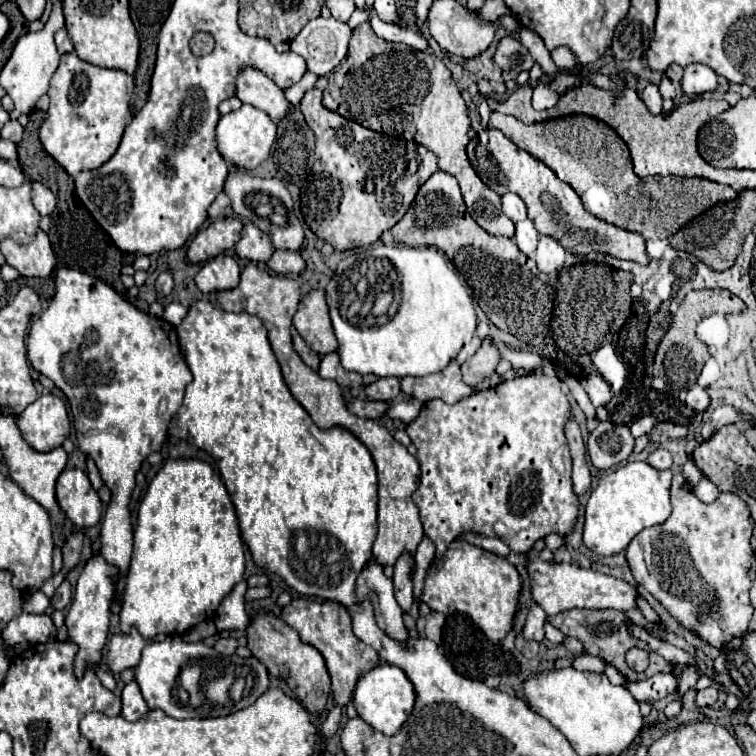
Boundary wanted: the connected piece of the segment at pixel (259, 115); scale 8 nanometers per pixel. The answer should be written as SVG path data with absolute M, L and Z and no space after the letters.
M242 104L242 108L238 108L236 112L222 116L216 130L218 152L222 154L222 158L244 170L252 170L258 164L262 164L268 158L274 140L276 140L276 124L266 112L254 108L252 104Z

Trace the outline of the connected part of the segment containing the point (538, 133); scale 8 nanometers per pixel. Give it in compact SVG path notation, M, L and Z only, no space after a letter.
M492 112L488 126L498 128L518 148L526 150L528 154L532 154L534 158L544 162L548 168L552 168L554 174L562 182L566 182L574 188L574 192L580 196L584 208L590 214L614 224L618 228L638 232L646 240L670 238L686 222L690 222L692 218L696 218L698 214L708 210L710 206L714 206L718 202L734 200L734 190L730 186L710 182L710 180L704 180L704 178L682 178L682 176L646 176L646 178L638 178L632 172L632 160L630 160L630 152L628 152L628 146L624 144L624 140L608 124L604 124L602 120L596 120L592 116L562 116L562 118L546 120L546 122L540 122L540 124L524 124L524 122L516 120L514 116L504 116L504 114Z

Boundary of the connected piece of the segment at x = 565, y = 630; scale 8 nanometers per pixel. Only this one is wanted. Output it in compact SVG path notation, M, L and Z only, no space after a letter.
M574 608L574 610L560 612L560 614L556 614L556 616L550 616L548 622L550 622L552 626L556 626L564 636L574 636L576 640L580 640L582 646L584 646L584 654L598 656L598 658L602 658L606 664L616 666L616 668L624 674L624 678L630 680L630 682L646 680L646 678L650 678L650 676L654 676L654 674L658 674L658 672L674 672L674 668L676 668L672 662L664 660L662 656L658 656L658 654L654 654L654 652L650 652L650 666L648 666L644 672L638 674L638 672L634 672L634 670L630 670L630 668L626 666L624 656L626 656L626 652L628 652L630 648L638 646L638 648L648 650L646 642L642 642L642 640L638 640L638 638L634 638L634 636L630 634L630 624L640 626L640 628L644 628L646 632L658 632L658 630L664 630L664 628L666 628L664 622L648 622L648 620L642 616L640 608L632 608L632 612L616 612L616 610L584 610L584 608Z

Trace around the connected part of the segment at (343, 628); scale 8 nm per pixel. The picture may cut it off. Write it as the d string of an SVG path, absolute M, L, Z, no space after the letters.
M294 596L292 604L282 608L280 618L300 634L302 642L314 646L324 656L324 662L326 662L326 668L328 668L328 674L332 680L334 704L340 708L346 708L346 704L352 698L356 680L370 668L378 666L378 662L380 662L378 652L354 636L352 620L350 620L346 608L342 604L330 602L330 600L318 602L312 598Z

